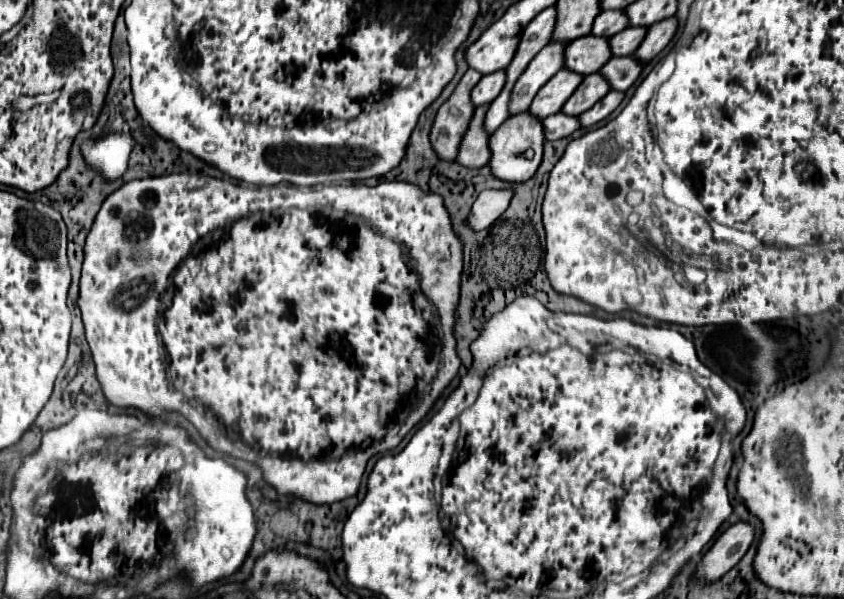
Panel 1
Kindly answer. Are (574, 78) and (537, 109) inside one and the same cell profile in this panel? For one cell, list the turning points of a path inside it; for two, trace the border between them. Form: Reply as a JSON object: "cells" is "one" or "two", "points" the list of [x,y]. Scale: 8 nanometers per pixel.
{"cells":"one","points":[[548,102]]}

